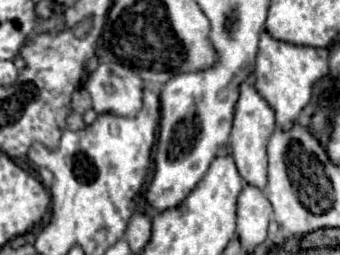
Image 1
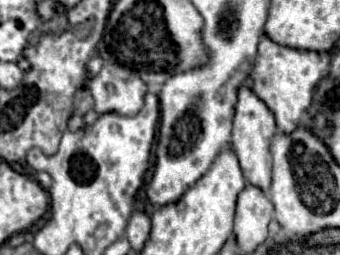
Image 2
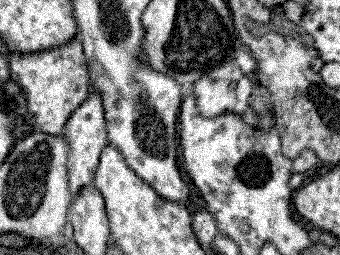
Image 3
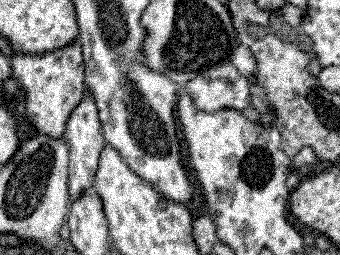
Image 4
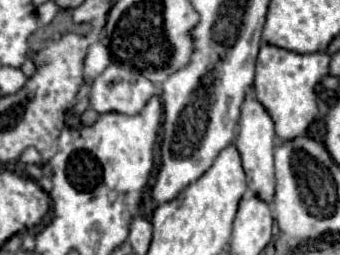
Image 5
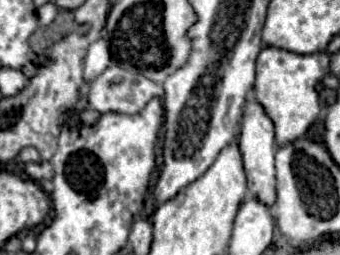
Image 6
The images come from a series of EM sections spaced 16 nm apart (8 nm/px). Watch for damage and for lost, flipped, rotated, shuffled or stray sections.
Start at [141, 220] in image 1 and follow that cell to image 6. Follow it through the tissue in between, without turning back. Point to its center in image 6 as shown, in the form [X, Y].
[142, 235]

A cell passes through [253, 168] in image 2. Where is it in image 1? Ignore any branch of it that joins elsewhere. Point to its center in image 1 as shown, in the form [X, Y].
[253, 121]

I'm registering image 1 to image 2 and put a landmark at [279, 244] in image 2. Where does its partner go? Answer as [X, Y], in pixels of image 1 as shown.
[279, 245]

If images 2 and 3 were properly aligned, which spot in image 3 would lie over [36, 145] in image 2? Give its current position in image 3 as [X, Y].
[305, 147]

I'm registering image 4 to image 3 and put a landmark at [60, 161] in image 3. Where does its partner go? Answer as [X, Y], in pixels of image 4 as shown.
[63, 162]

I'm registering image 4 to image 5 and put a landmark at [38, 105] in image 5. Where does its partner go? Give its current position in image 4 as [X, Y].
[303, 103]

